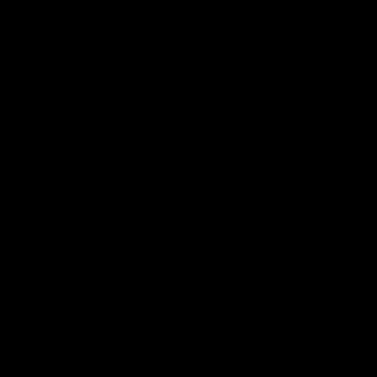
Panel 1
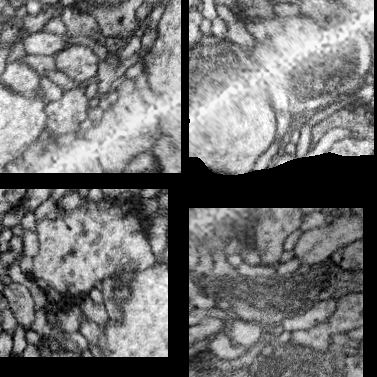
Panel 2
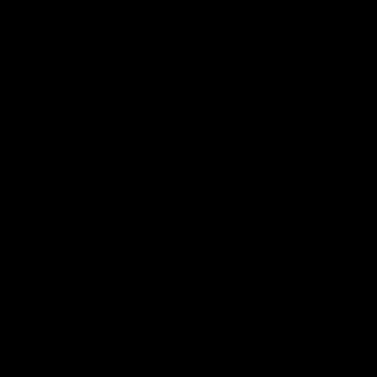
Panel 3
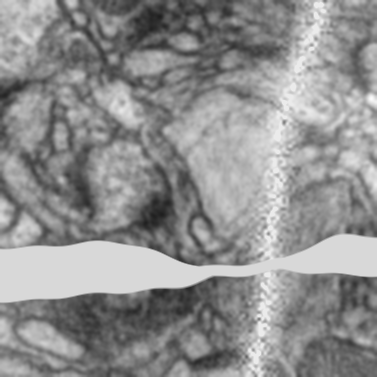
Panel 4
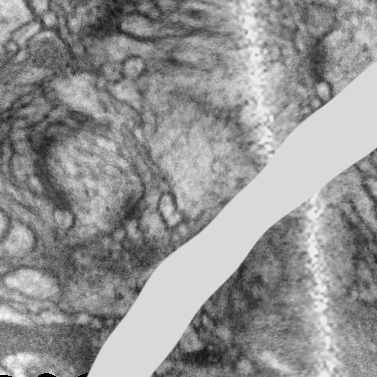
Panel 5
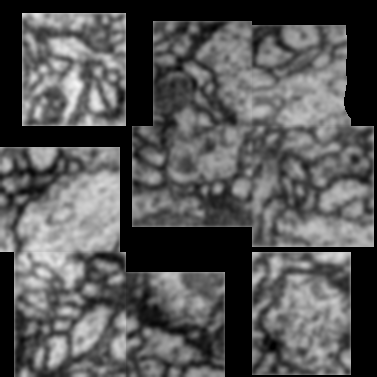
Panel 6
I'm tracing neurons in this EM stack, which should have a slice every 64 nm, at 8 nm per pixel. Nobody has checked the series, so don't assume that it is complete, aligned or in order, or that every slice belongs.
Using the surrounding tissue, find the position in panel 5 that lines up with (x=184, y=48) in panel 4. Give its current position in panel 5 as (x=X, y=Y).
(x=135, y=33)

